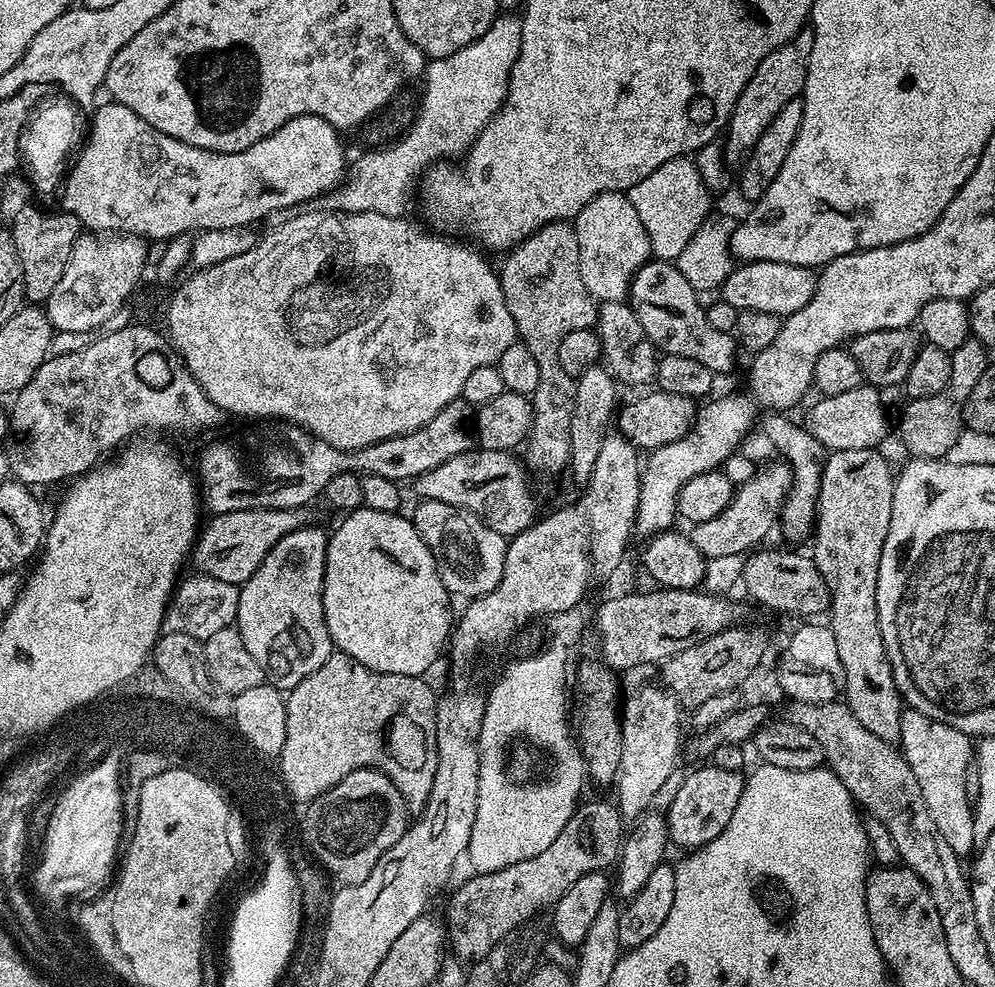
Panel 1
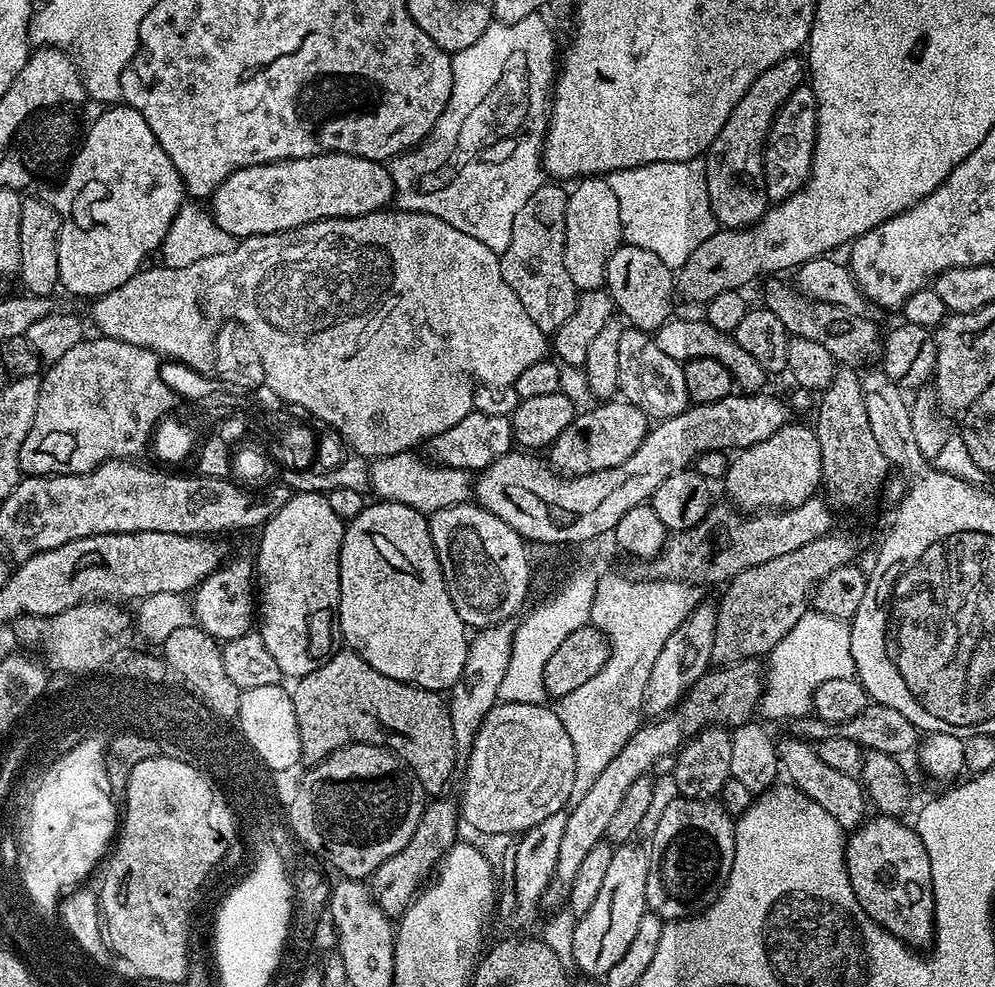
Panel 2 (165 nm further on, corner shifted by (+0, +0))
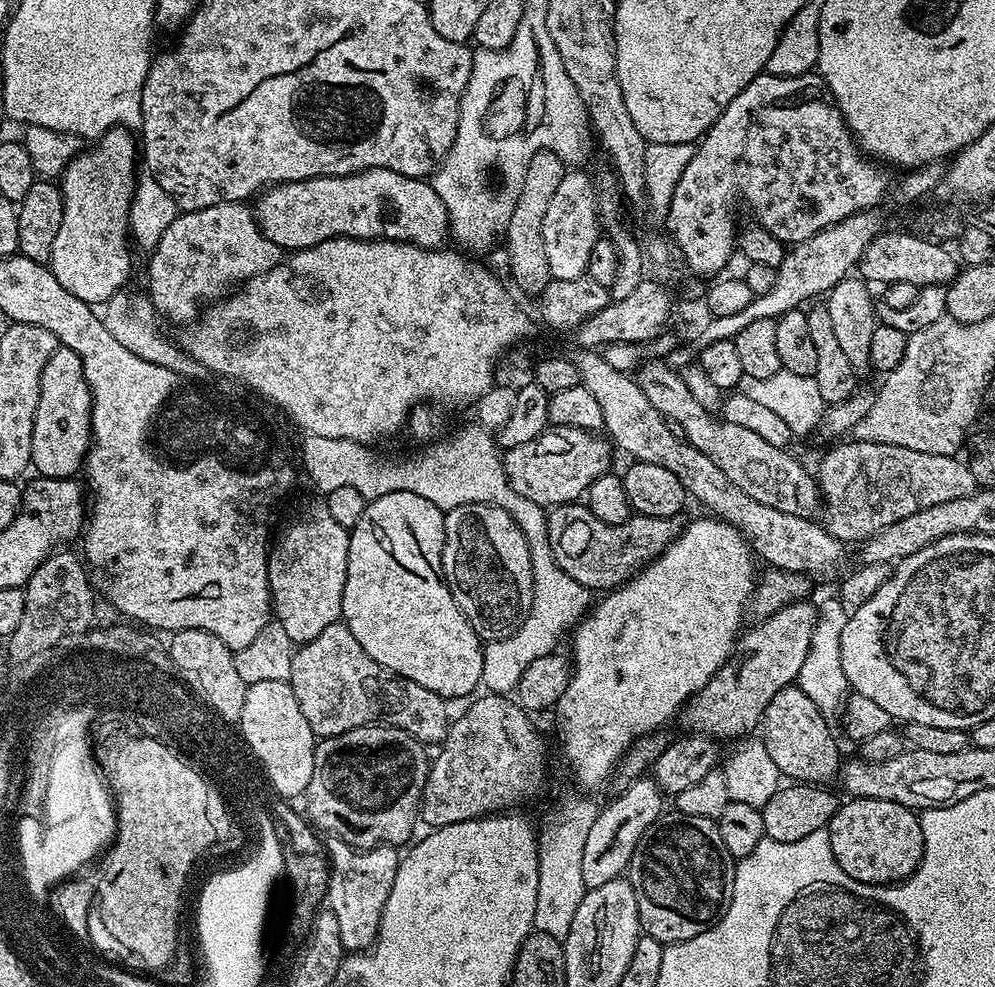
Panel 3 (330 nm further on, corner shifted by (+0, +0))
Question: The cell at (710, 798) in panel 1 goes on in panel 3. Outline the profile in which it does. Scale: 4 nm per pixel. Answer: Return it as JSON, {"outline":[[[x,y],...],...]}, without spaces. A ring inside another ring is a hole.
{"outline":[[[673,811],[672,816],[668,815],[661,815],[642,834],[626,873],[638,898],[643,935],[665,946],[698,938],[698,934],[711,928],[728,907],[730,889],[736,882],[736,864],[730,850],[726,850],[726,842],[722,842],[720,826],[716,820],[677,811]]]}

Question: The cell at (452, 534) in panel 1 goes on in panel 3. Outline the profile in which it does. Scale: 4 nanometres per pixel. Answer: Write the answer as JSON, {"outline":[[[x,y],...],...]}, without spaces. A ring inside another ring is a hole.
{"outline":[[[467,504],[444,512],[444,581],[450,594],[481,641],[510,638],[526,622],[532,605],[534,574],[530,566],[530,546],[520,526],[506,514],[506,510],[489,504]]]}

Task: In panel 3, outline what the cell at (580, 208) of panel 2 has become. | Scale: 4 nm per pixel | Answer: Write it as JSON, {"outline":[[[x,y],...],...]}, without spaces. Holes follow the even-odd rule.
{"outline":[[[584,170],[565,171],[562,182],[558,182],[558,190],[554,190],[554,194],[550,198],[550,206],[546,206],[546,218],[542,218],[542,243],[546,246],[546,263],[550,266],[552,279],[578,278],[587,273],[590,254],[594,251],[594,242],[598,242],[602,238],[597,195],[597,185],[592,185],[591,178],[584,173]]]}

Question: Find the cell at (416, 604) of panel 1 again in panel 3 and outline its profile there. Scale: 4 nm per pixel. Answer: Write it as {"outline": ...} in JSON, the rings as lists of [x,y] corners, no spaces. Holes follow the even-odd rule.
{"outline":[[[409,492],[382,494],[382,498],[368,501],[362,518],[358,518],[358,526],[350,529],[348,541],[350,542],[350,550],[346,562],[346,586],[342,594],[340,615],[342,622],[350,630],[350,634],[354,634],[354,638],[358,638],[362,650],[366,650],[366,654],[370,654],[370,658],[374,658],[374,662],[378,662],[383,668],[389,668],[391,672],[397,672],[402,678],[410,678],[410,682],[418,682],[418,686],[426,686],[426,690],[434,690],[434,694],[445,698],[468,695],[468,697],[471,697],[481,687],[484,644],[477,632],[470,626],[470,622],[462,614],[460,607],[454,602],[448,584],[444,581],[444,563],[442,562],[444,512],[441,508],[434,506],[434,502],[426,502],[426,498],[422,498],[418,494],[410,494]]]}

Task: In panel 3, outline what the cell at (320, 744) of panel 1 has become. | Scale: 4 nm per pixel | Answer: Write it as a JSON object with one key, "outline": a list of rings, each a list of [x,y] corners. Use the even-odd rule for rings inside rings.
{"outline":[[[343,622],[326,626],[326,630],[318,634],[318,638],[297,647],[287,683],[292,685],[294,698],[298,698],[298,706],[317,738],[346,734],[346,730],[367,724],[389,724],[398,730],[406,730],[406,734],[425,746],[439,746],[444,743],[448,733],[449,701],[434,694],[434,690],[426,690],[426,686],[418,686],[418,682],[410,682],[410,678],[402,678],[397,672],[391,672],[389,668],[383,668],[378,662],[374,662],[374,658],[370,658],[370,654],[362,650],[358,638],[350,634]]]}

